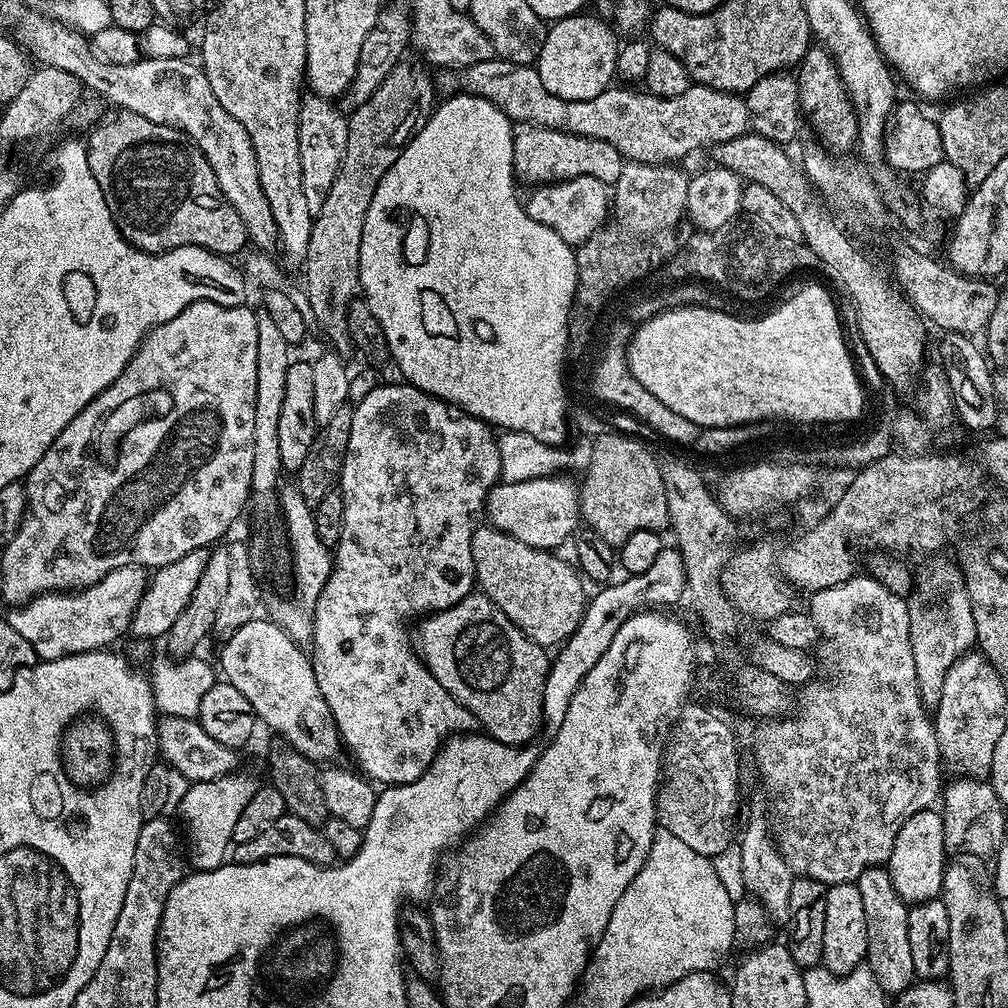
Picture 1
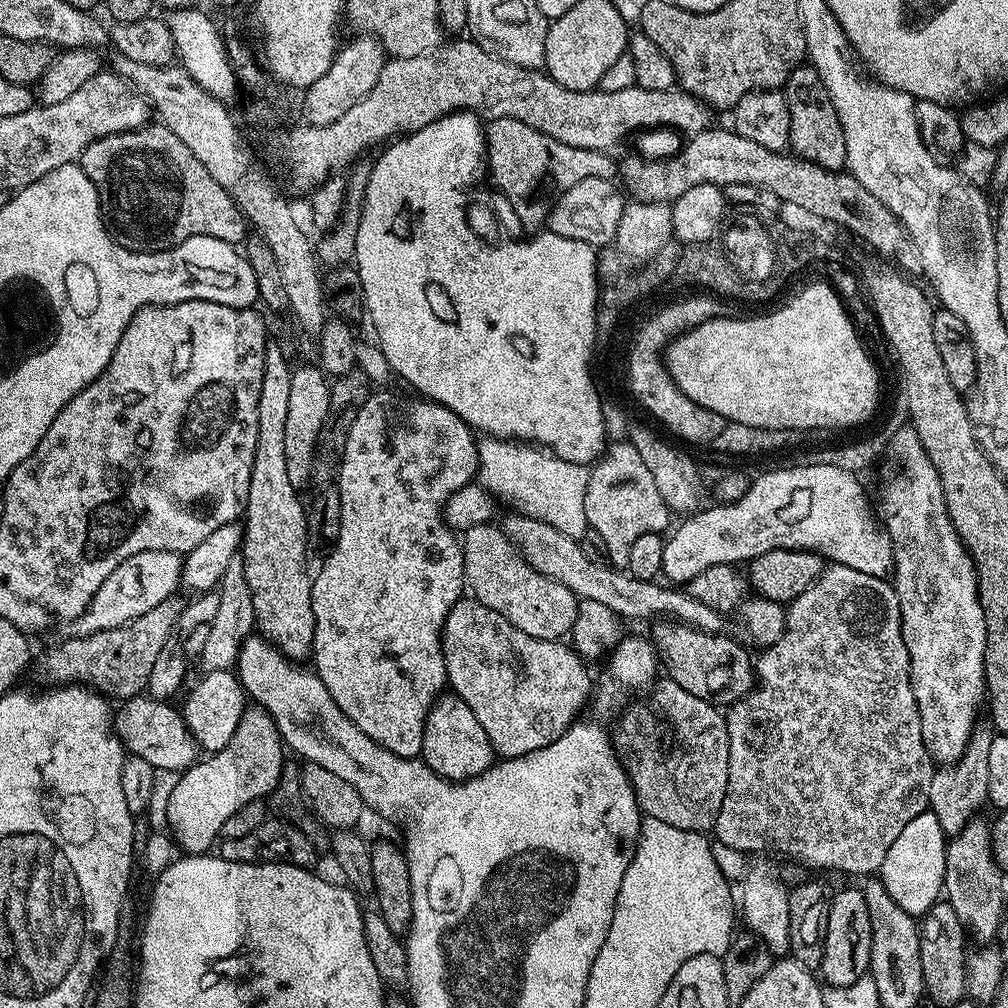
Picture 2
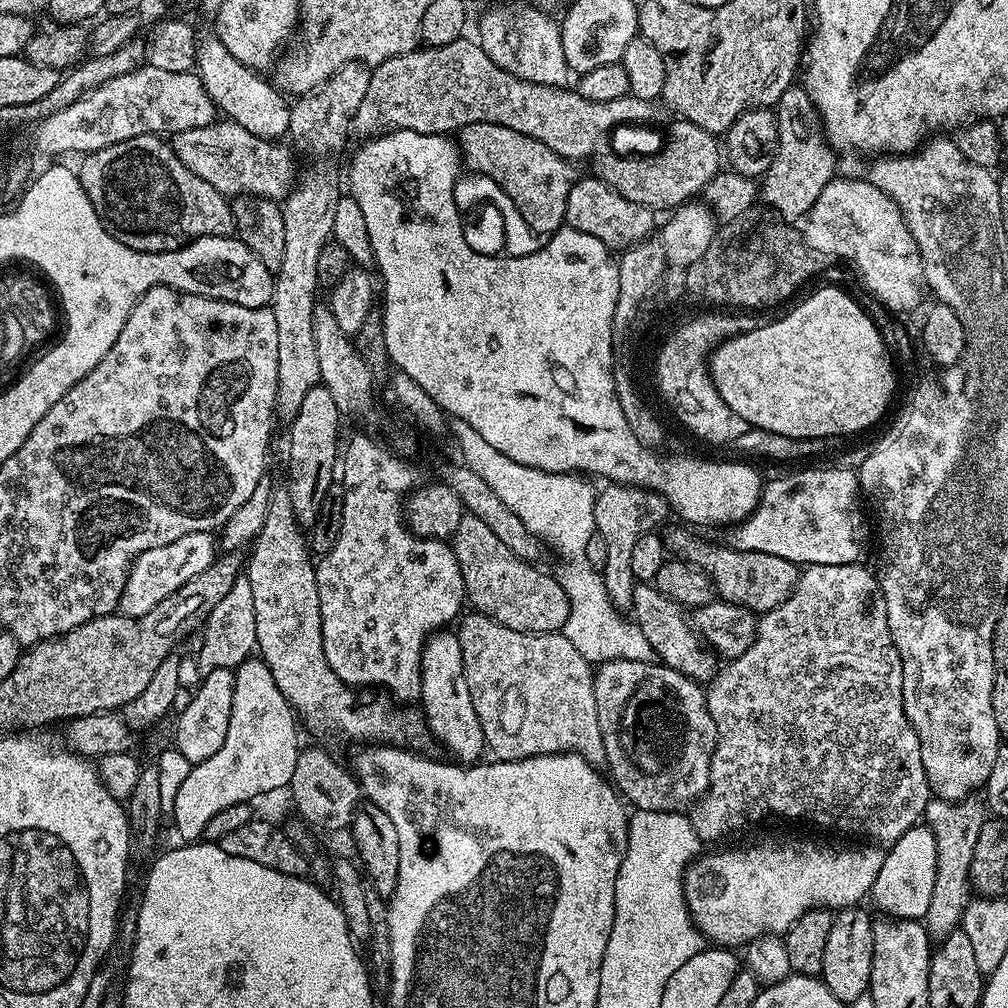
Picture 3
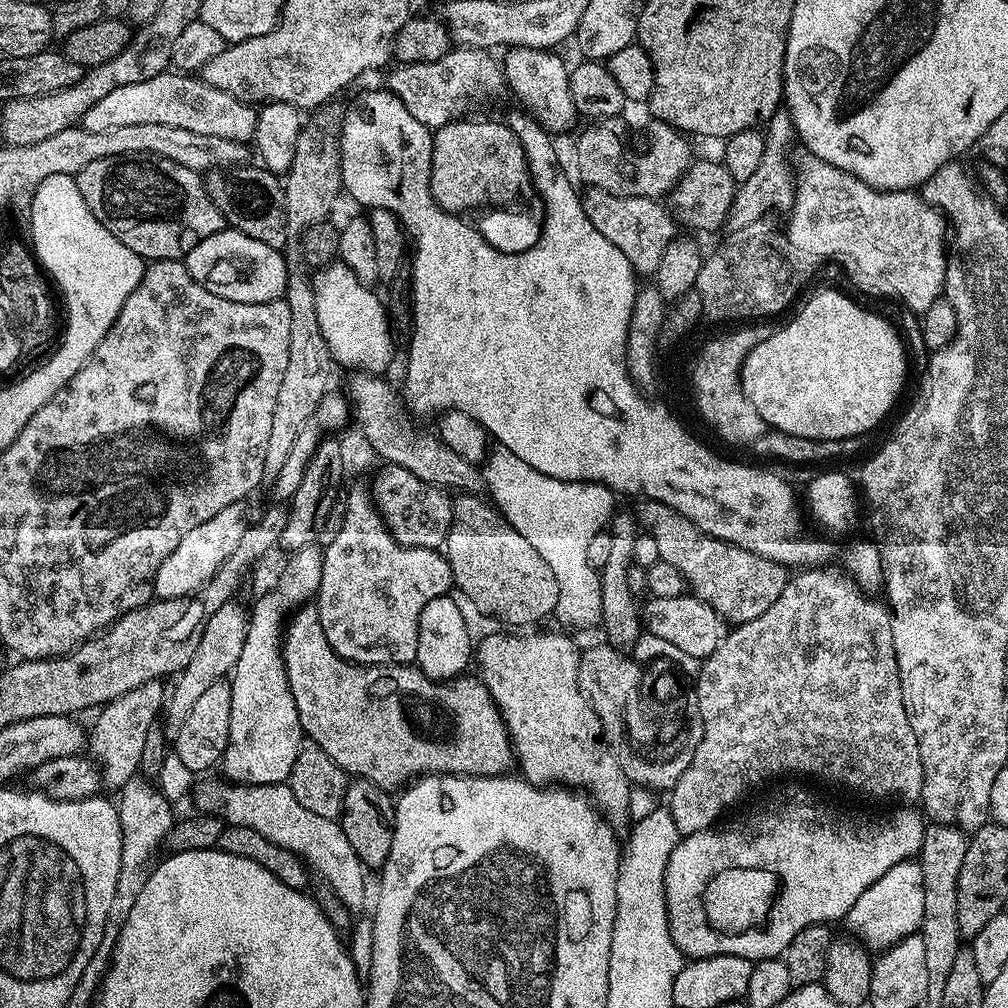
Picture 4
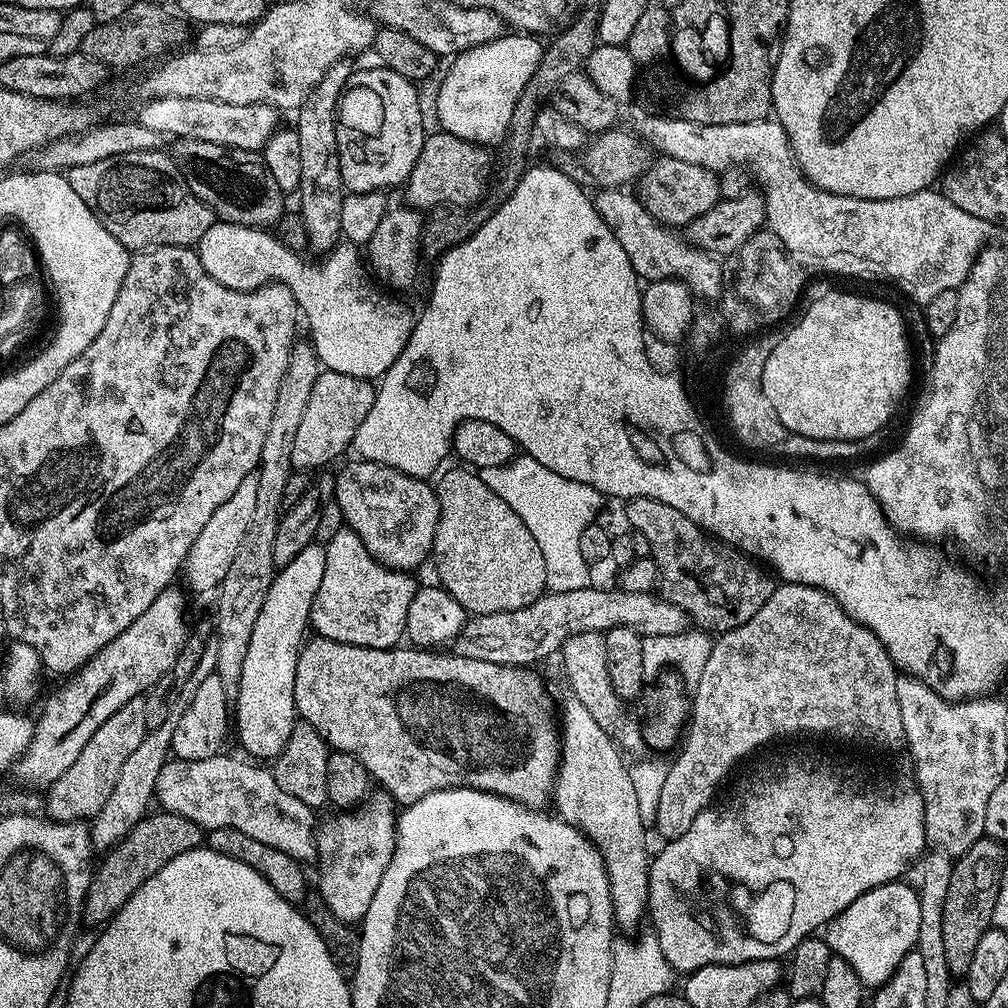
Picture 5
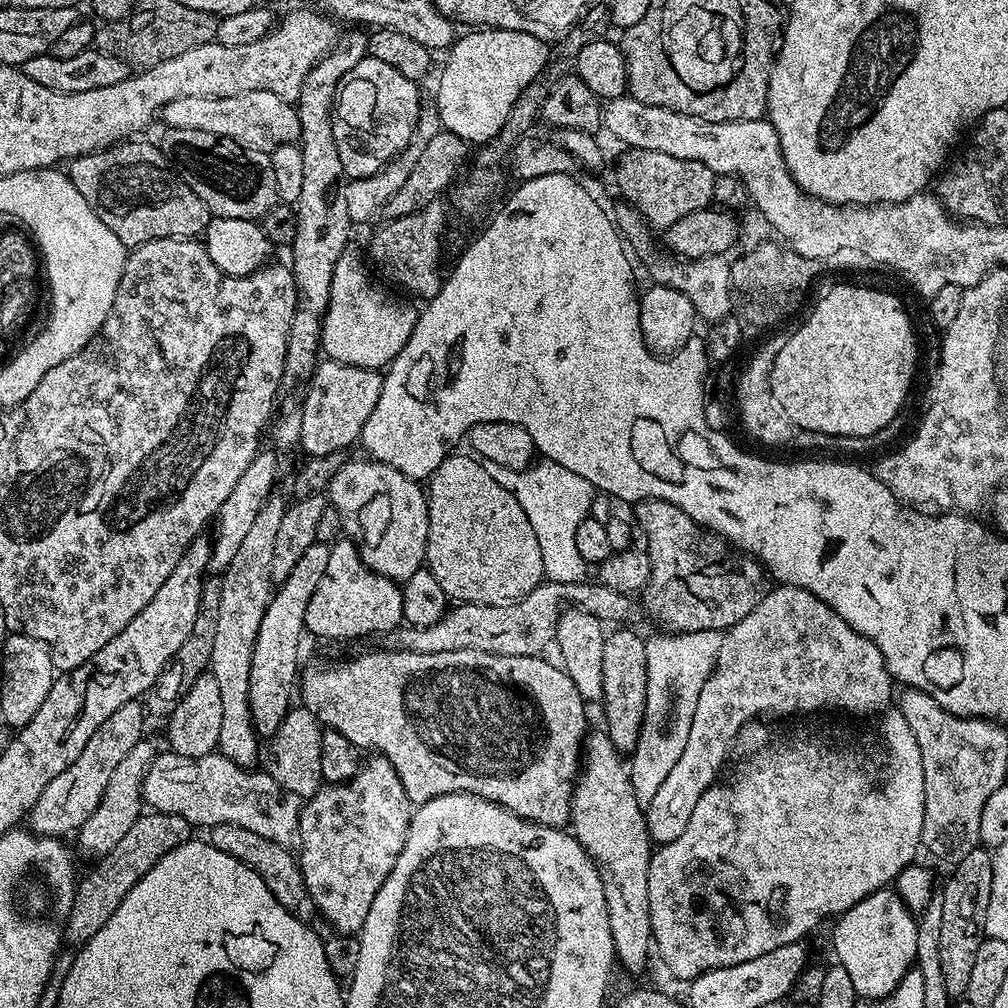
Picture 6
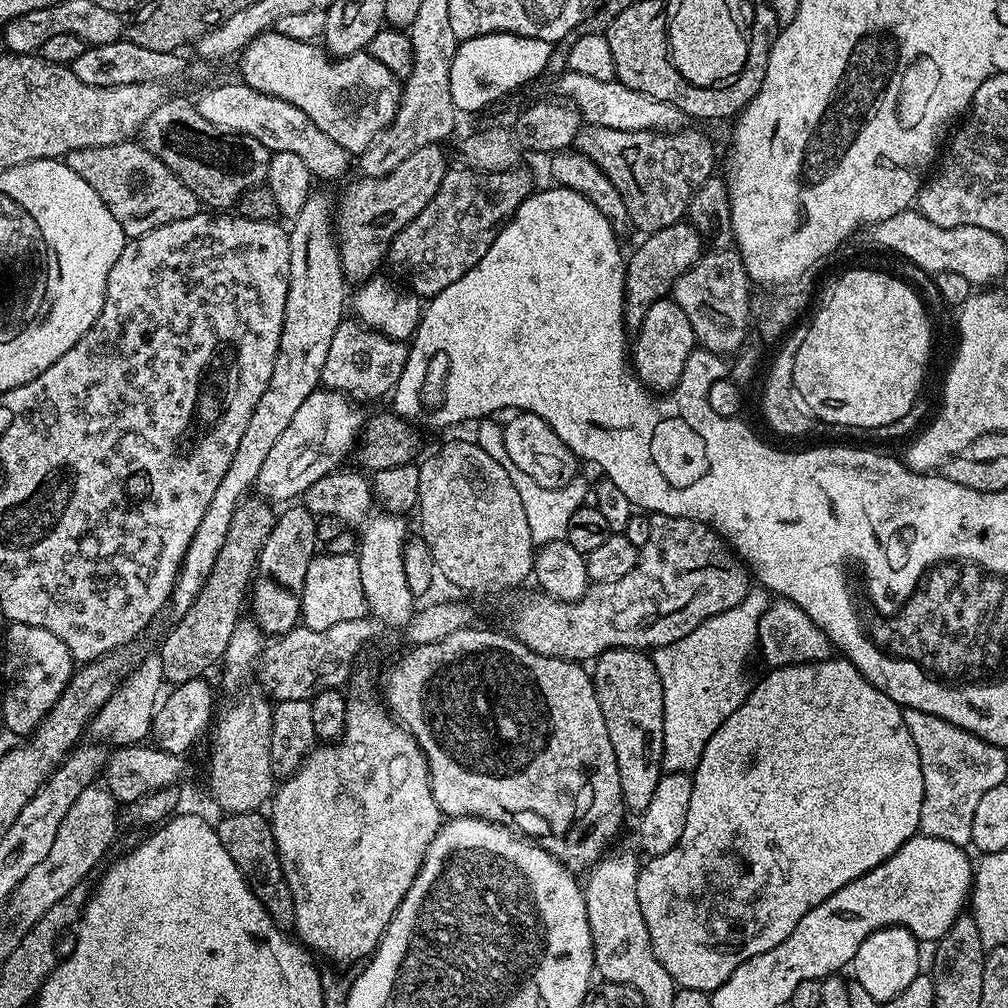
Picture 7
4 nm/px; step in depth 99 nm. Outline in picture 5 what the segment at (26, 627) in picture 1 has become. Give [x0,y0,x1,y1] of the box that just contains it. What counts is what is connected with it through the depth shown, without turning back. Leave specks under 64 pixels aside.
[182,473,257,594]

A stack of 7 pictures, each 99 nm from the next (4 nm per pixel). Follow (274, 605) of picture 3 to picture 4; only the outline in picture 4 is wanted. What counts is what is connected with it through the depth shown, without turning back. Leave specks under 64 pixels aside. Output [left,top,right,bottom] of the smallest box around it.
[282,606,513,782]

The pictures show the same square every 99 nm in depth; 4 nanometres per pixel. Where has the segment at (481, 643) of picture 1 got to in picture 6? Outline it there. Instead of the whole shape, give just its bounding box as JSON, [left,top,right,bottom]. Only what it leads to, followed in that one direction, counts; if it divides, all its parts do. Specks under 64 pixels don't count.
[572,738,654,972]

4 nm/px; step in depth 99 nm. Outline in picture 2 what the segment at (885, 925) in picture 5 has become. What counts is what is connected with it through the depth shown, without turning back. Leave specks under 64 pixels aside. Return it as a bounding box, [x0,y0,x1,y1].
[878,810,948,918]

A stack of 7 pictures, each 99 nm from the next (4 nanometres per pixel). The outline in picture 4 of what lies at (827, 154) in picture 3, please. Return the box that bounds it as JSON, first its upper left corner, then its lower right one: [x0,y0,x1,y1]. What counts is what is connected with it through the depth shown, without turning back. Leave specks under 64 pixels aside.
[726,110,797,232]

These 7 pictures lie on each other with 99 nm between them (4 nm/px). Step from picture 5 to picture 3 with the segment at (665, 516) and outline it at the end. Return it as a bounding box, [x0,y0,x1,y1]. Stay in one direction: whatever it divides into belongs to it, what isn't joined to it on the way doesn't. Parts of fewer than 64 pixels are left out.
[666,528,801,614]

